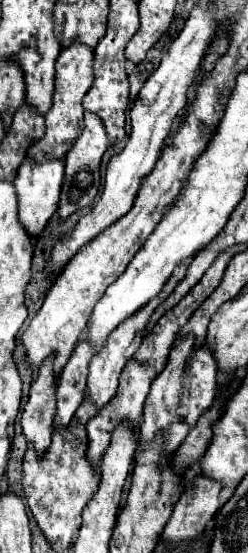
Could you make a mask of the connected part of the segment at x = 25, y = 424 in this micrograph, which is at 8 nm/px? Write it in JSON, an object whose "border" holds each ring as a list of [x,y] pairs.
{"border":[[[47,358],[37,370],[37,378],[31,384],[29,402],[21,414],[21,428],[25,440],[35,448],[37,456],[43,456],[51,444],[55,416],[55,374],[53,358]]]}

